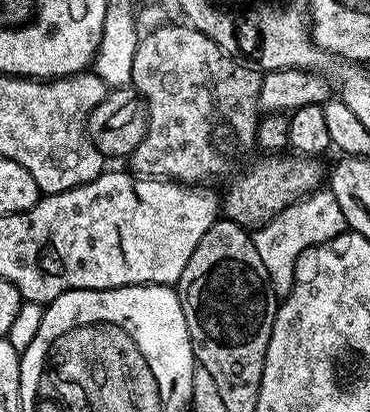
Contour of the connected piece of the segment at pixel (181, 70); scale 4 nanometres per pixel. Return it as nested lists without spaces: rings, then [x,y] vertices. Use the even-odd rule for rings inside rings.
[[[179,23],[180,25],[160,25],[157,29],[152,29],[148,34],[141,36],[136,42],[136,50],[134,51],[134,71],[132,72],[132,85],[137,93],[144,98],[144,103],[148,107],[148,130],[142,139],[142,143],[138,143],[138,147],[134,147],[130,158],[131,168],[135,170],[139,176],[154,177],[166,181],[174,181],[181,185],[191,185],[193,187],[203,186],[203,181],[228,181],[228,198],[222,201],[222,209],[226,212],[227,220],[236,221],[245,227],[259,227],[265,225],[270,219],[274,219],[286,207],[290,207],[295,201],[302,201],[310,193],[317,192],[321,188],[320,180],[325,180],[326,169],[319,165],[317,158],[312,155],[291,155],[292,157],[284,157],[288,155],[260,155],[257,161],[252,161],[249,165],[244,165],[240,169],[240,161],[244,161],[255,150],[258,145],[258,114],[261,112],[260,107],[260,79],[261,74],[257,72],[251,64],[243,65],[242,62],[236,61],[235,56],[229,55],[223,49],[218,47],[218,43],[214,43],[214,39],[210,39],[202,31],[193,29],[187,23]]]

